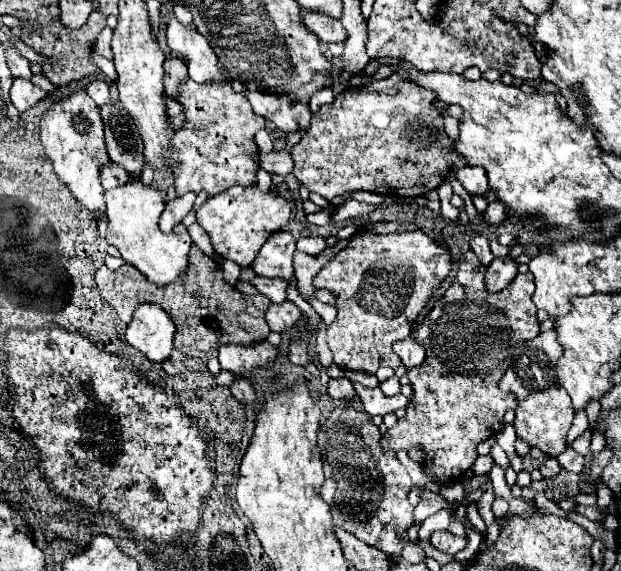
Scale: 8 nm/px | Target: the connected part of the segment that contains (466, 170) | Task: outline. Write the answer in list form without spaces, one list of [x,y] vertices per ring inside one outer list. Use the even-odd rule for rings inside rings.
[[[462,166],[456,170],[456,178],[470,194],[484,194],[488,190],[488,178],[480,166]]]

